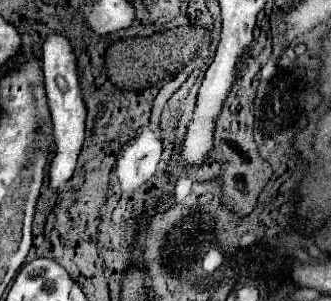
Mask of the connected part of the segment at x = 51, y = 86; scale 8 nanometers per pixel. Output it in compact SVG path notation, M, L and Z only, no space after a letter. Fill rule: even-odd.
M49 35L43 45L43 75L45 75L45 91L47 103L53 119L53 135L55 135L55 155L49 163L49 189L59 191L71 177L77 165L77 157L83 145L85 135L85 105L77 79L77 65L71 43L61 35Z

